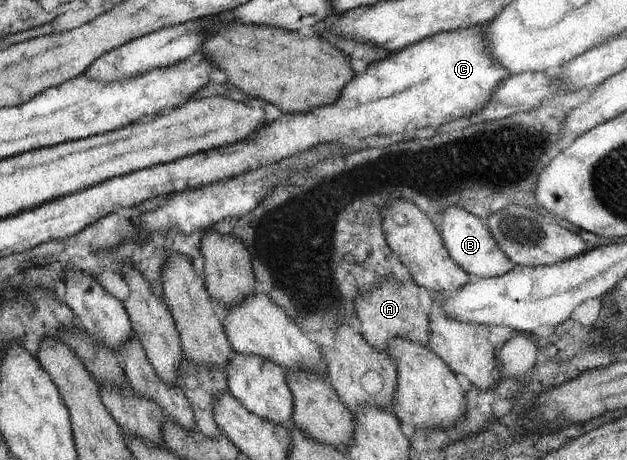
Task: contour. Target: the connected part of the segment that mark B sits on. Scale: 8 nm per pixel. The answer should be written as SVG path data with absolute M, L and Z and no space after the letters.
M445 208L441 210L441 214L437 214L442 221L442 225L437 228L439 236L443 238L443 244L449 253L449 258L460 266L467 274L475 277L475 279L497 278L507 274L511 268L511 261L506 254L501 252L497 246L497 242L491 236L489 228L485 225L485 221L473 215L467 210L459 208Z

